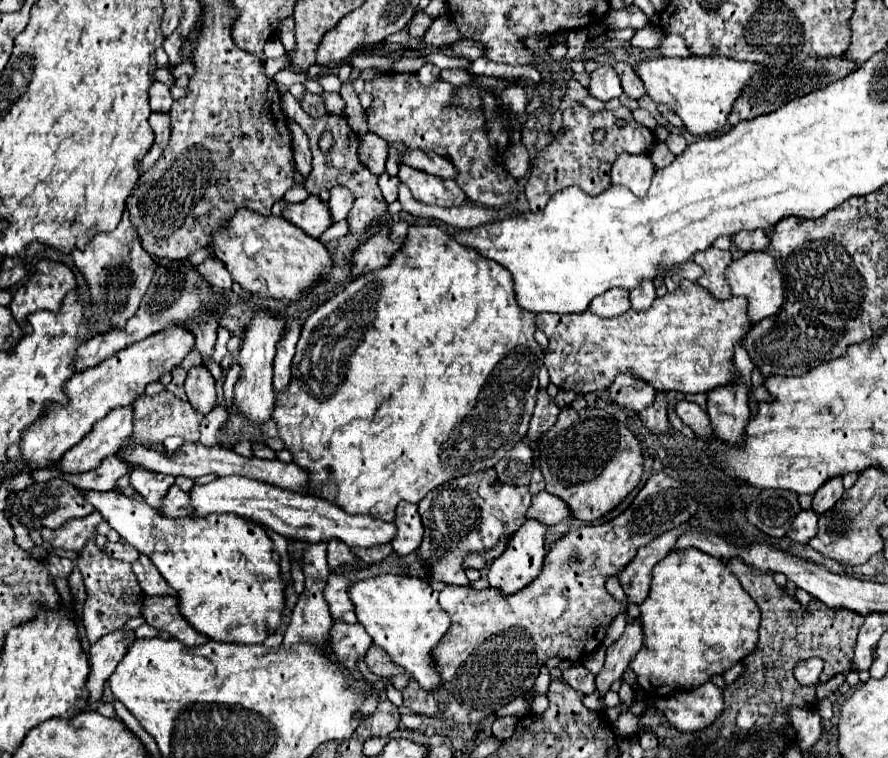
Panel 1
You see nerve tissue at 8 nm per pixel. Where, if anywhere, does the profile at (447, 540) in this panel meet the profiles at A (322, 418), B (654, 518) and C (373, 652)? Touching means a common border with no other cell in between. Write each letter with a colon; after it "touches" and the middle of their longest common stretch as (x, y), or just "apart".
A: touches (454, 479)
B: touches (456, 584)
C: apart

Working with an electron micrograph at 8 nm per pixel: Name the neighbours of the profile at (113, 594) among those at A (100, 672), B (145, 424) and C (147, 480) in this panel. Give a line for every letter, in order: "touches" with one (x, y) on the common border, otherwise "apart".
A: touches (106, 633)
B: apart
C: apart

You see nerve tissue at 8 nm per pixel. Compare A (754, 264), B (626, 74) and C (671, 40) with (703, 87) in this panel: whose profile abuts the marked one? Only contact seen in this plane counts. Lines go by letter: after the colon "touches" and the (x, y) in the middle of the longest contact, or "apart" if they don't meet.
A: apart
B: touches (640, 78)
C: touches (673, 56)

